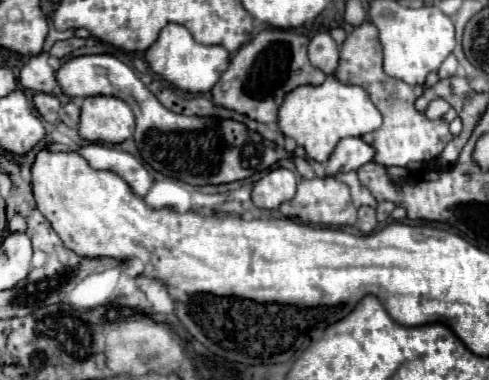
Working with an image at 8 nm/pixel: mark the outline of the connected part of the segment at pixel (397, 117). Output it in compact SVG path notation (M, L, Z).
M364 22L354 28L354 32L340 46L340 64L336 68L336 76L346 80L348 84L362 86L376 108L382 114L382 126L368 136L362 136L364 142L372 144L376 156L374 162L382 166L406 166L410 162L428 162L436 158L444 146L452 140L448 124L444 120L428 120L422 112L414 108L416 98L424 92L422 86L410 86L398 78L390 78L382 70L382 48L378 30L374 24Z

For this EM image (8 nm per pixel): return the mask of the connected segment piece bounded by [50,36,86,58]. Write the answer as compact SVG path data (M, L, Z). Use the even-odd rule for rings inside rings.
M70 38L70 40L62 40L62 42L54 42L54 46L50 48L50 54L52 56L56 56L56 58L66 58L72 50L76 50L76 48L80 48L80 46L84 46L84 38Z

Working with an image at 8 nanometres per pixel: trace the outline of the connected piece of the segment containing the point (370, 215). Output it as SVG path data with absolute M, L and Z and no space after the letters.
M362 206L362 208L358 210L358 222L354 224L354 228L360 230L360 232L364 232L364 234L368 234L368 232L376 230L376 226L378 226L376 210L370 208L370 206Z

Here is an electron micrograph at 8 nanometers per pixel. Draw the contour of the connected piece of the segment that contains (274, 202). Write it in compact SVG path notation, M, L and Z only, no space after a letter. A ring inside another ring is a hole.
M274 168L264 174L252 188L252 202L256 208L274 210L296 194L296 174L284 168Z

